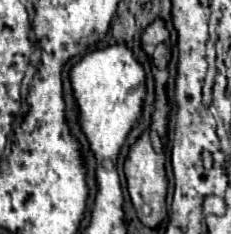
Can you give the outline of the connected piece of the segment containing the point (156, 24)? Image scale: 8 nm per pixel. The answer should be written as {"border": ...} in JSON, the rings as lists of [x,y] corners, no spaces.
{"border":[[[158,18],[158,20],[152,22],[152,26],[148,26],[144,30],[144,34],[142,34],[142,46],[144,46],[146,54],[150,56],[154,52],[154,48],[156,48],[156,44],[164,42],[164,40],[170,40],[170,32],[166,30],[164,20]]]}

